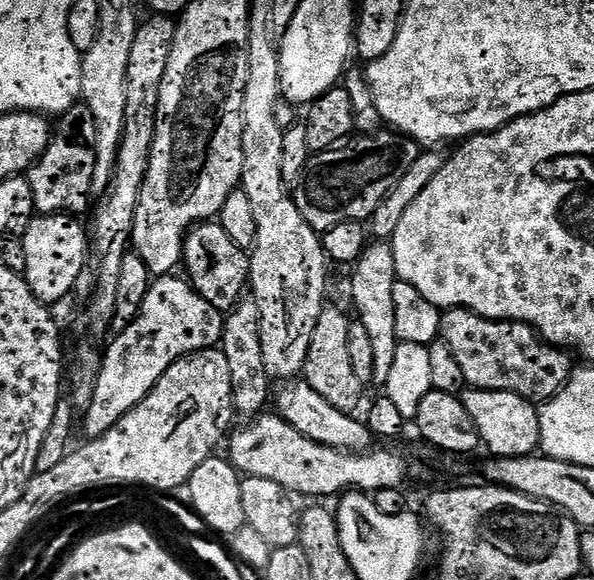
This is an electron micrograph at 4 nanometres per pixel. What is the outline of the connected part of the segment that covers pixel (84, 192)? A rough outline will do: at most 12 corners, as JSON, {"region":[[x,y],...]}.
{"region":[[73,105],[28,170],[39,214],[91,208],[96,119]]}

